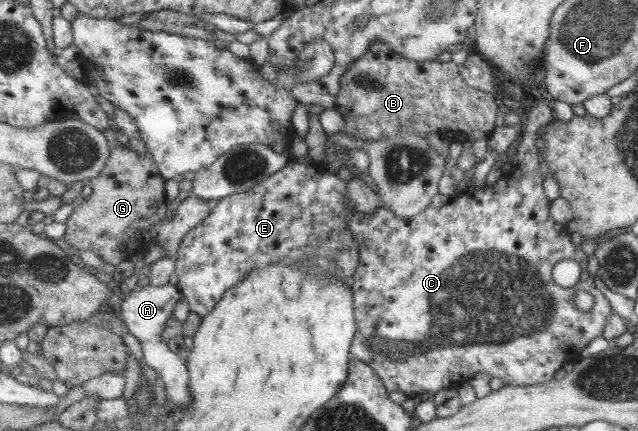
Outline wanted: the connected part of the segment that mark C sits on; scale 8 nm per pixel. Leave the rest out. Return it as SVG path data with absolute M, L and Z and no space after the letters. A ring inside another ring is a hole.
M543 104L533 106L529 110L529 114L523 116L516 151L516 163L492 185L486 185L480 189L469 186L465 188L462 195L444 196L437 193L432 196L428 208L407 220L399 218L393 214L393 211L387 210L385 207L377 207L370 214L355 212L351 215L349 230L351 230L351 234L353 234L353 238L359 246L359 267L357 267L357 273L355 273L355 277L351 282L355 296L355 315L358 329L350 354L361 358L361 361L373 368L373 373L375 373L377 379L381 380L381 383L389 390L412 396L421 394L421 392L429 392L434 395L438 390L454 388L461 380L468 381L475 374L481 374L481 372L487 374L489 378L498 378L503 385L507 386L545 383L559 375L566 363L579 357L579 353L588 342L602 334L605 321L611 315L612 310L599 290L596 290L591 275L586 271L587 257L580 247L574 248L571 244L569 232L564 223L553 221L551 215L549 215L550 201L543 194L541 187L543 178L539 173L540 161L537 157L535 140L538 138L537 130L552 118L554 118L553 111L549 110L547 106L543 106ZM564 259L577 262L579 269L581 269L577 283L568 288L561 288L561 286L551 282L551 269L553 269L555 262ZM578 290L585 291L593 297L594 305L589 312L580 312L575 308L573 295Z

